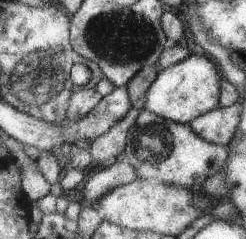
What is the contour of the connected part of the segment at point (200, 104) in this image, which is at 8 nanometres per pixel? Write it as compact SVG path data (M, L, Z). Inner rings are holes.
M191 53L184 61L160 69L146 94L145 109L176 123L189 124L199 115L219 106L222 78L212 58Z

